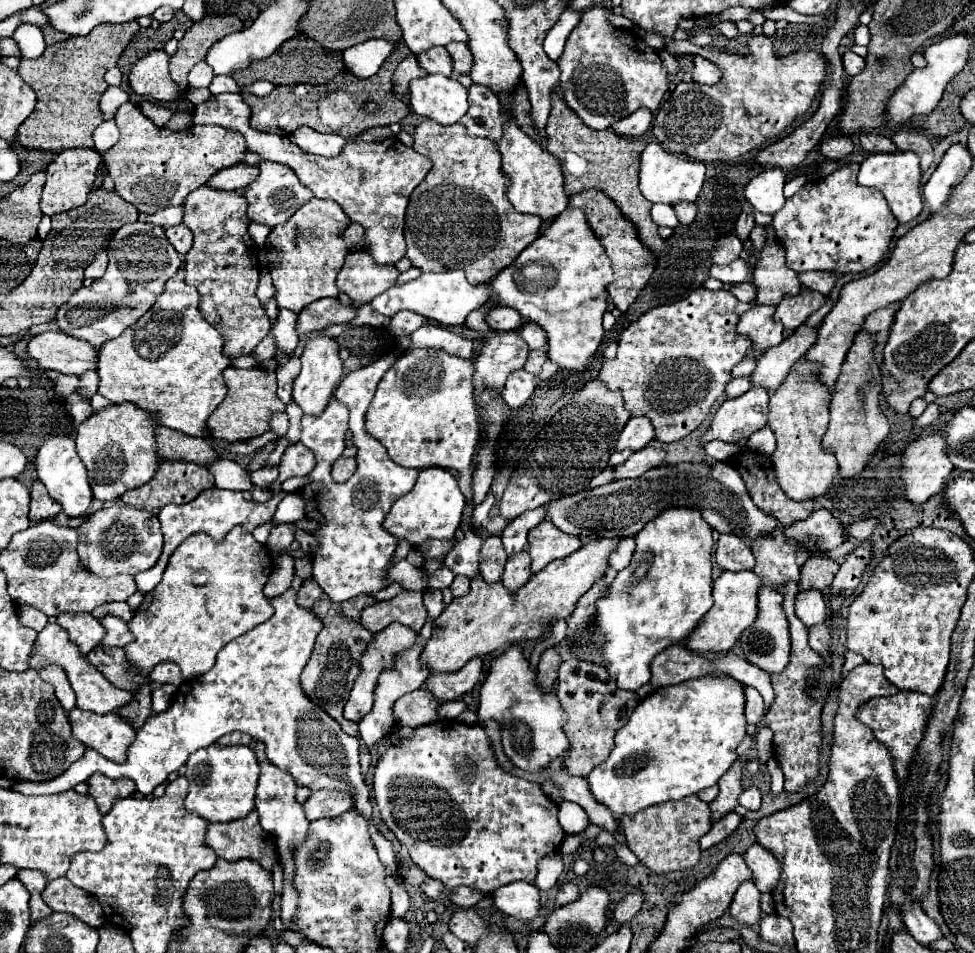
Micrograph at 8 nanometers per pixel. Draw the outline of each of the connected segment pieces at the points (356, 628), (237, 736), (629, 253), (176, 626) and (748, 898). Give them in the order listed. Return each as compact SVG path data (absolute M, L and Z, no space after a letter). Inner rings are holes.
M311 576L303 580L297 600L303 608L311 608L323 622L323 630L317 636L313 656L301 674L301 686L311 700L315 700L329 716L341 722L341 706L345 704L359 674L359 656L363 654L367 642L371 642L373 638L373 634L365 626L361 626L361 612L367 606L373 606L375 598L371 598L369 594L359 594L345 602L333 602L329 596L325 596L317 580Z
M233 732L233 734L223 736L217 744L219 744L219 746L241 746L241 744L249 744L249 742L251 742L249 736L241 734L241 732Z
M587 190L583 194L575 194L573 198L569 198L569 208L581 208L585 212L589 226L593 228L595 236L599 238L599 242L603 244L607 256L611 258L615 278L607 286L607 294L613 300L613 304L615 304L617 310L627 312L627 308L635 302L635 298L639 296L639 292L649 282L649 278L653 274L653 268L655 268L655 256L639 242L635 226L629 224L629 220L623 218L623 214L617 210L617 206L613 204L613 200L609 200L603 192L599 192L599 190Z
M235 526L217 542L199 532L187 538L165 568L163 580L145 594L143 604L127 622L135 640L127 644L127 666L147 676L159 662L175 662L183 678L199 678L215 664L217 652L237 636L273 616L263 594L273 562L267 546L259 544L243 526Z
M751 880L739 884L733 902L729 906L729 914L735 918L735 922L743 926L757 926L761 920L761 892L755 888Z

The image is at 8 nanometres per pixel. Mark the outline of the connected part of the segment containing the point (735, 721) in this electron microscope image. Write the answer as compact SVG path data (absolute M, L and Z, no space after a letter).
M703 676L675 686L665 686L643 698L633 710L629 722L617 730L613 752L587 776L589 788L595 800L605 804L613 814L635 814L647 806L681 800L717 784L717 780L737 760L735 748L745 736L745 688L741 682L731 676Z

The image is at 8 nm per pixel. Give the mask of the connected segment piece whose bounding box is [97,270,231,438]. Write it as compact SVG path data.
M179 270L171 280L167 280L165 290L157 296L155 304L135 324L125 328L121 336L107 340L101 346L97 354L97 374L101 378L99 394L113 404L133 402L147 412L165 414L165 424L169 424L169 428L205 438L209 434L207 418L227 394L221 372L231 364L231 360L221 354L221 348L221 334L199 312L199 292L185 284L183 270Z

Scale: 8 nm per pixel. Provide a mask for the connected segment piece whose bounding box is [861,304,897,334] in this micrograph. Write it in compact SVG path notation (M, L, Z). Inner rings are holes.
M891 304L891 306L887 306L887 308L883 308L883 310L877 310L875 314L869 314L869 316L865 318L861 330L869 332L869 334L871 334L871 332L873 332L873 334L879 334L879 332L883 334L883 332L887 332L887 330L891 328L895 310L897 310L897 304Z

